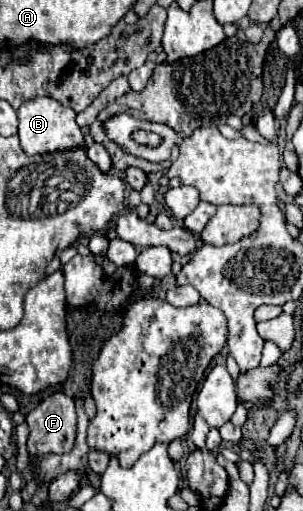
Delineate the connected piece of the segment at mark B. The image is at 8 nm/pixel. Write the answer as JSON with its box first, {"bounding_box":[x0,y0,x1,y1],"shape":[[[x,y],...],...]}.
{"bounding_box":[18,96,84,154],"shape":[[[36,96],[32,100],[26,100],[20,104],[18,112],[18,138],[20,146],[26,154],[46,154],[56,150],[68,150],[84,144],[84,136],[80,126],[76,124],[76,112],[72,108],[66,108],[58,104],[58,100],[50,96]]]}

